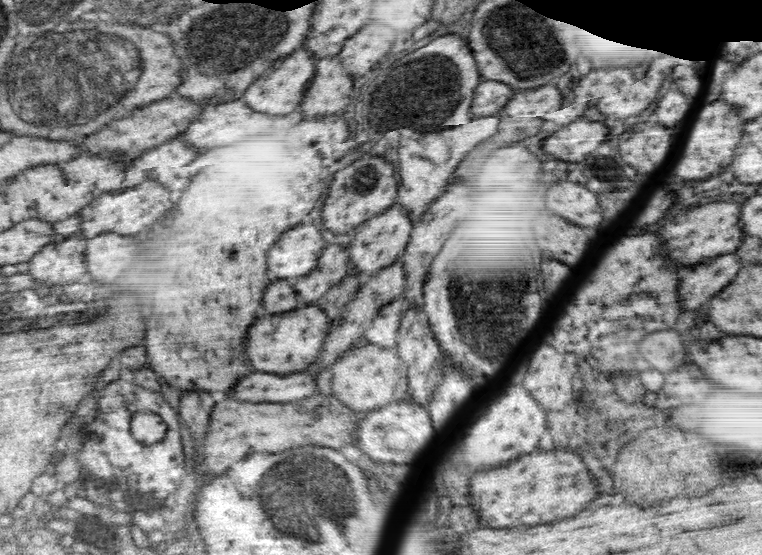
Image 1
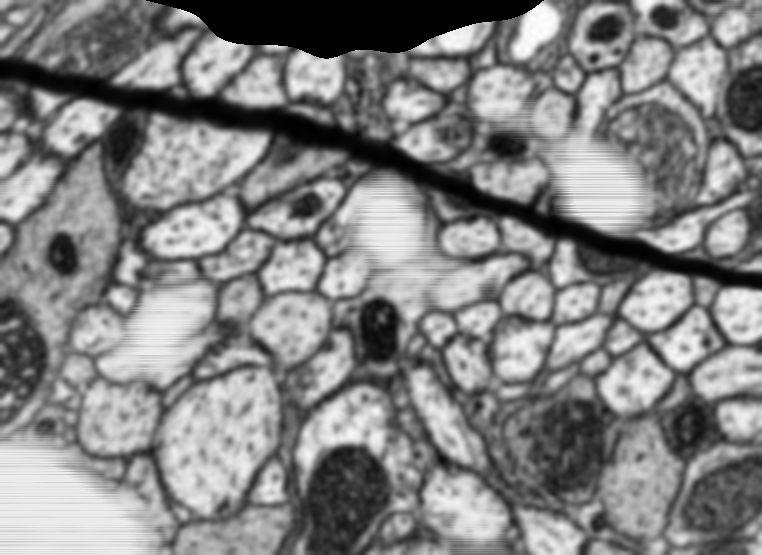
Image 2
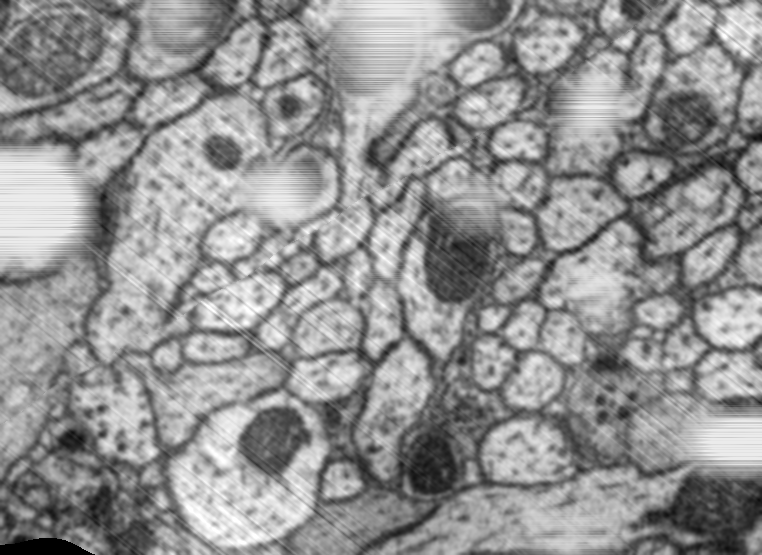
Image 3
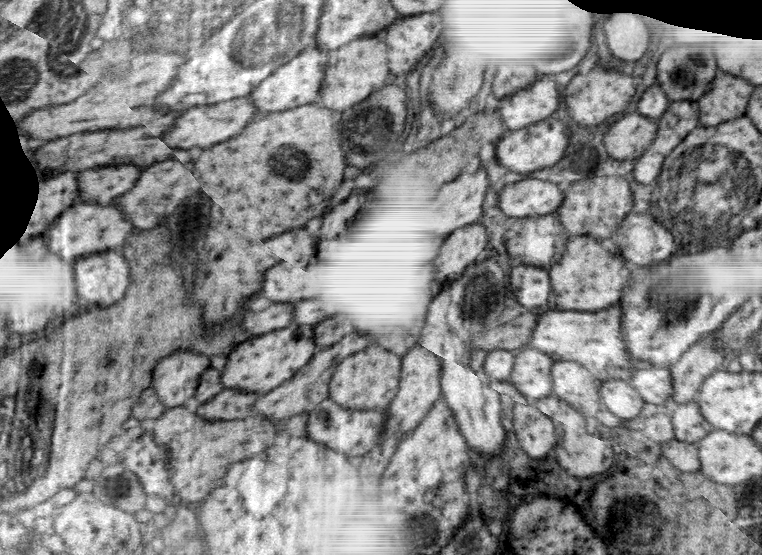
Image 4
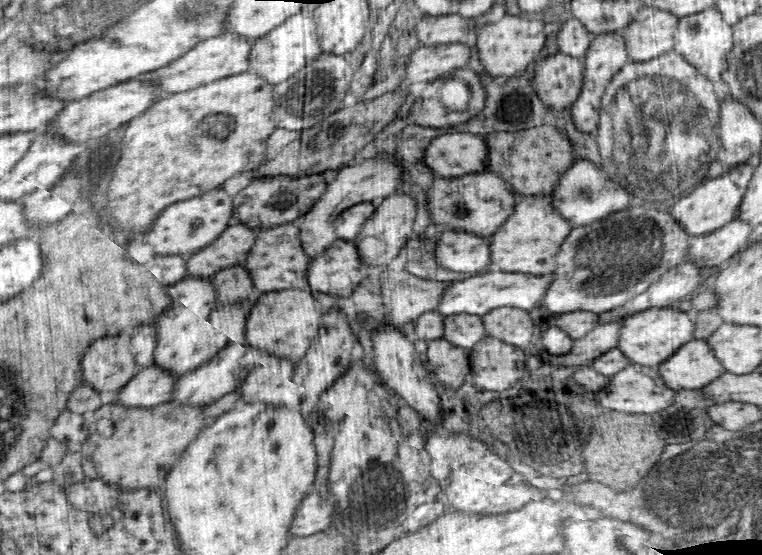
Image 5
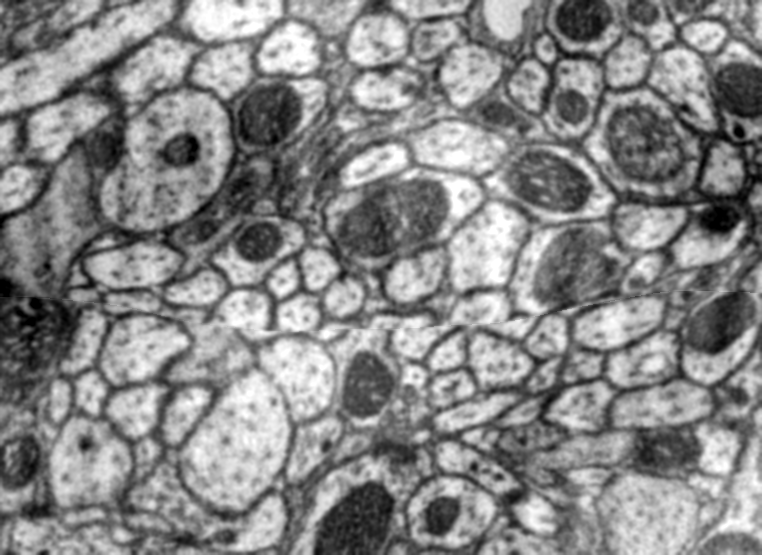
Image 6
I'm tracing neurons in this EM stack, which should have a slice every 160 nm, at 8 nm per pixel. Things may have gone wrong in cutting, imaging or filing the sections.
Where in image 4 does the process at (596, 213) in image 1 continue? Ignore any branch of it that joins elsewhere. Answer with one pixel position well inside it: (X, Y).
(537, 198)

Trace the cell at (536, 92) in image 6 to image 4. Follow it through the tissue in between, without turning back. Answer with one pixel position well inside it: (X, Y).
(632, 135)

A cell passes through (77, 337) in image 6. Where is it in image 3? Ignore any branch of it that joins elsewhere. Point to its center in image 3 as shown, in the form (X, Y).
(211, 163)

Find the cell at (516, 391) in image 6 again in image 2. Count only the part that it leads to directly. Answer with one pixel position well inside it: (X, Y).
(575, 341)

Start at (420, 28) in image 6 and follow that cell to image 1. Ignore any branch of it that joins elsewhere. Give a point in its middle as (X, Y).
(492, 95)

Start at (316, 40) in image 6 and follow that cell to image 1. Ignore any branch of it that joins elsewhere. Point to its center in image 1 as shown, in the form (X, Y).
(372, 44)

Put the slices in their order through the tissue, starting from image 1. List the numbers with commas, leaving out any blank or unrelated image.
1, 3, 4, 5, 2, 6

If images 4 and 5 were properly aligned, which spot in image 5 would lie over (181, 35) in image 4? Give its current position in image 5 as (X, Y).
(106, 3)

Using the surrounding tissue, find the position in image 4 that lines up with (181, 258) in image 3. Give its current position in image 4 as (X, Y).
(263, 288)

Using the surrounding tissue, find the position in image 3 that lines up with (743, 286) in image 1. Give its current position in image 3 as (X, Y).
(761, 235)

